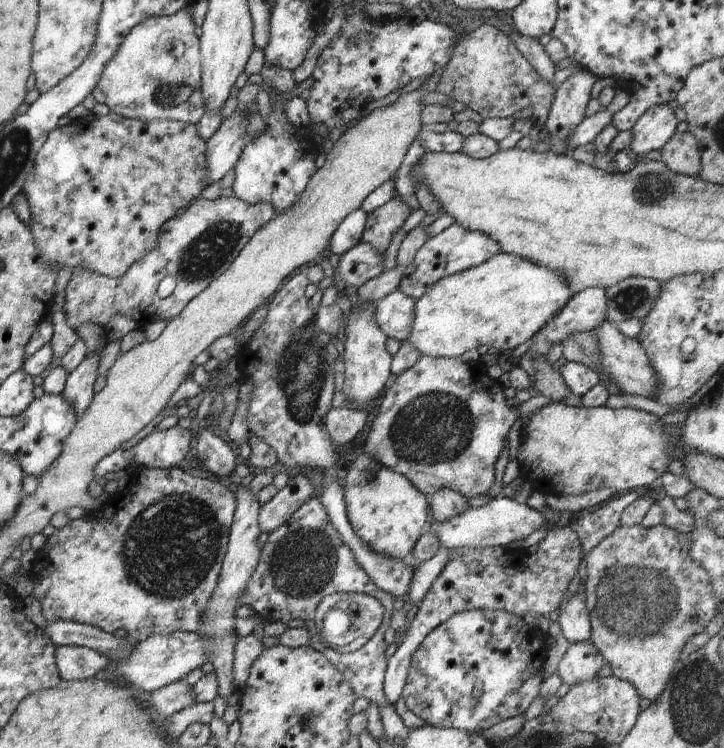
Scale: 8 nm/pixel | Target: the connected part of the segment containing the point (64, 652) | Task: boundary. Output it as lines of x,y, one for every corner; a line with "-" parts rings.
57,645
55,659
62,681
94,678
109,666
110,660
90,647

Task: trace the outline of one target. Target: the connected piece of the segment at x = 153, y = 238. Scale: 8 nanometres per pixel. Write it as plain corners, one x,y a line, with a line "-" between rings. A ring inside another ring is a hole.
108,113
105,116
96,117
87,114
85,117
76,119
63,127
56,127
48,134
47,141
38,151
31,171
26,175
22,194
28,199
30,206
30,234
33,236
37,256
41,264
48,270
59,271
61,266
76,269
81,267
96,274
109,277
119,277
135,262
144,258
146,254
157,247
159,232
162,225
172,217
176,216
178,210
190,206
200,196
200,192
209,185
209,170
207,167
207,141
200,138
197,124
176,121
152,121
144,122
124,118
116,113

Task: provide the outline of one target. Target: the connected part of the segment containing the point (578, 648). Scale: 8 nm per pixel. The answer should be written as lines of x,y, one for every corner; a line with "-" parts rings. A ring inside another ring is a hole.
591,642
570,643
556,672
563,682
573,687
598,677
598,670
605,663
605,658

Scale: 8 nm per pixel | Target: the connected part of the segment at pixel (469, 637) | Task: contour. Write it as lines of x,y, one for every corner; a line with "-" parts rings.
472,609
453,614
430,632
412,655
401,697
406,706
430,726
465,731
492,728
502,720
525,712
539,694
548,655
544,641
543,633
536,631
533,625
503,610

